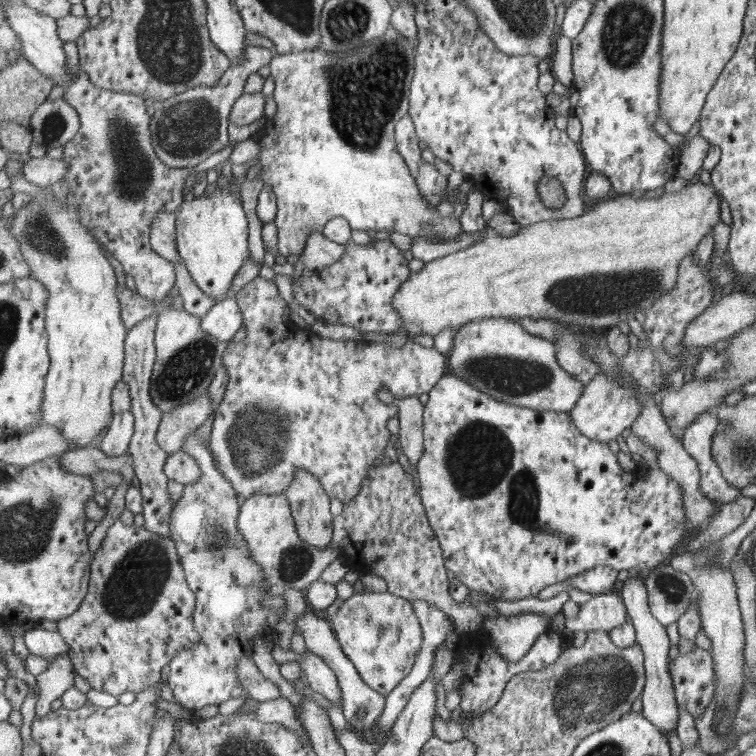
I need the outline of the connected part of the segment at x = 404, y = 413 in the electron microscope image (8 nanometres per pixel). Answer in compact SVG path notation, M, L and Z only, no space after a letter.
M419 397L404 398L400 403L400 414L399 414L399 433L396 438L401 442L401 448L415 467L423 456L425 445L424 445L424 410L425 405L419 400Z

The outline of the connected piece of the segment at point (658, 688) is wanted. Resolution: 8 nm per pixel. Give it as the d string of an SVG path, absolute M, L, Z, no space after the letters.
M638 576L627 579L624 583L620 584L618 591L624 598L630 618L638 632L637 643L642 646L646 654L645 671L647 684L642 694L642 712L667 735L671 732L671 728L676 726L677 722L677 706L669 663L669 646L672 645L674 638L670 638L668 635L667 626L653 616L646 579L643 580L643 578Z

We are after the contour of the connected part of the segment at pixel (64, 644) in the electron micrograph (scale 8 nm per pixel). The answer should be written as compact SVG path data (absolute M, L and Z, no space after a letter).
M37 625L24 632L21 637L28 653L52 661L59 656L69 655L70 643L58 631L41 630Z

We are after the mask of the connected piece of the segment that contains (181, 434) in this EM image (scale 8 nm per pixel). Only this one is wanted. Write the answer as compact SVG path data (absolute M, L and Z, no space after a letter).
M209 390L190 404L162 415L157 442L169 454L183 450L186 438L203 426L216 412Z

